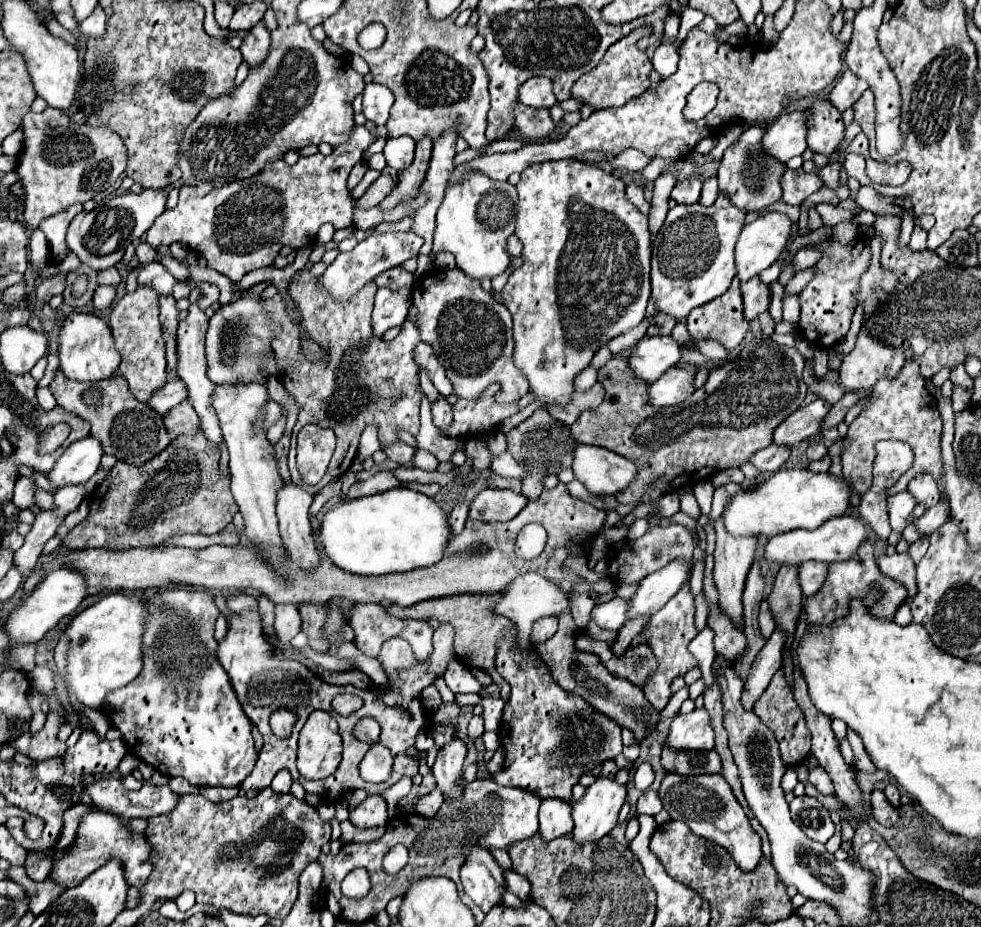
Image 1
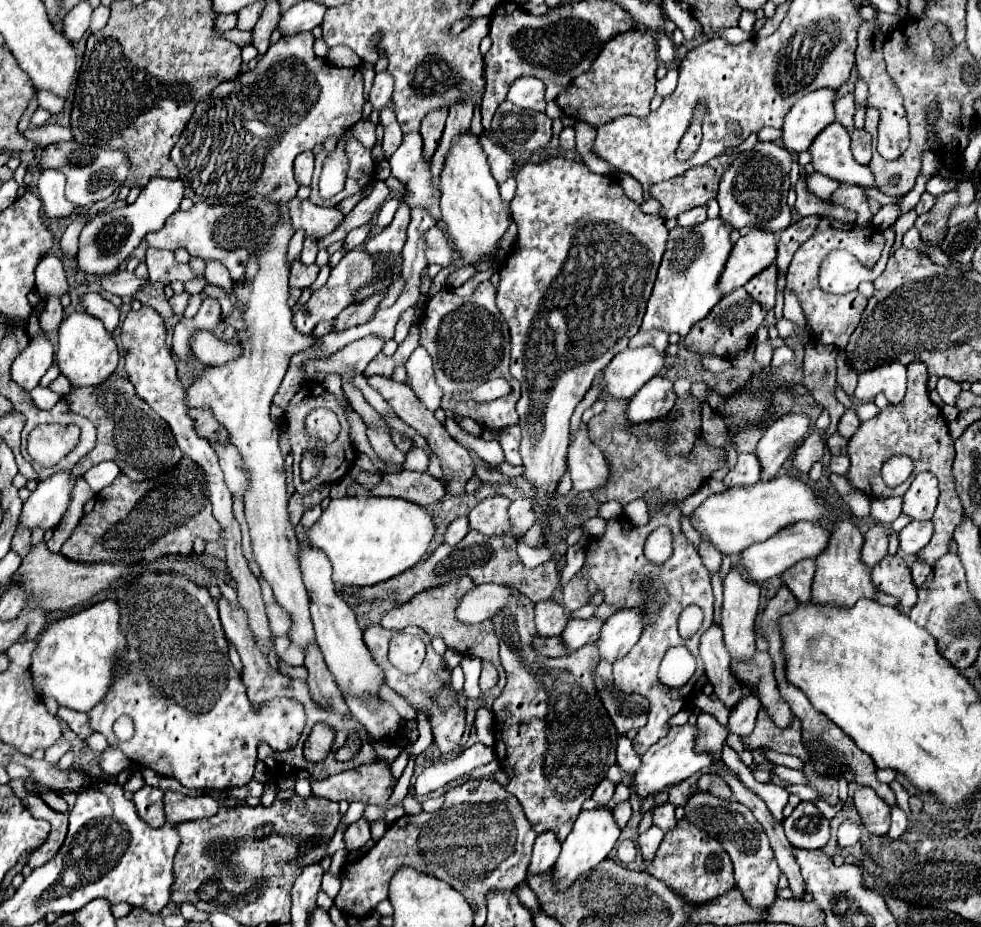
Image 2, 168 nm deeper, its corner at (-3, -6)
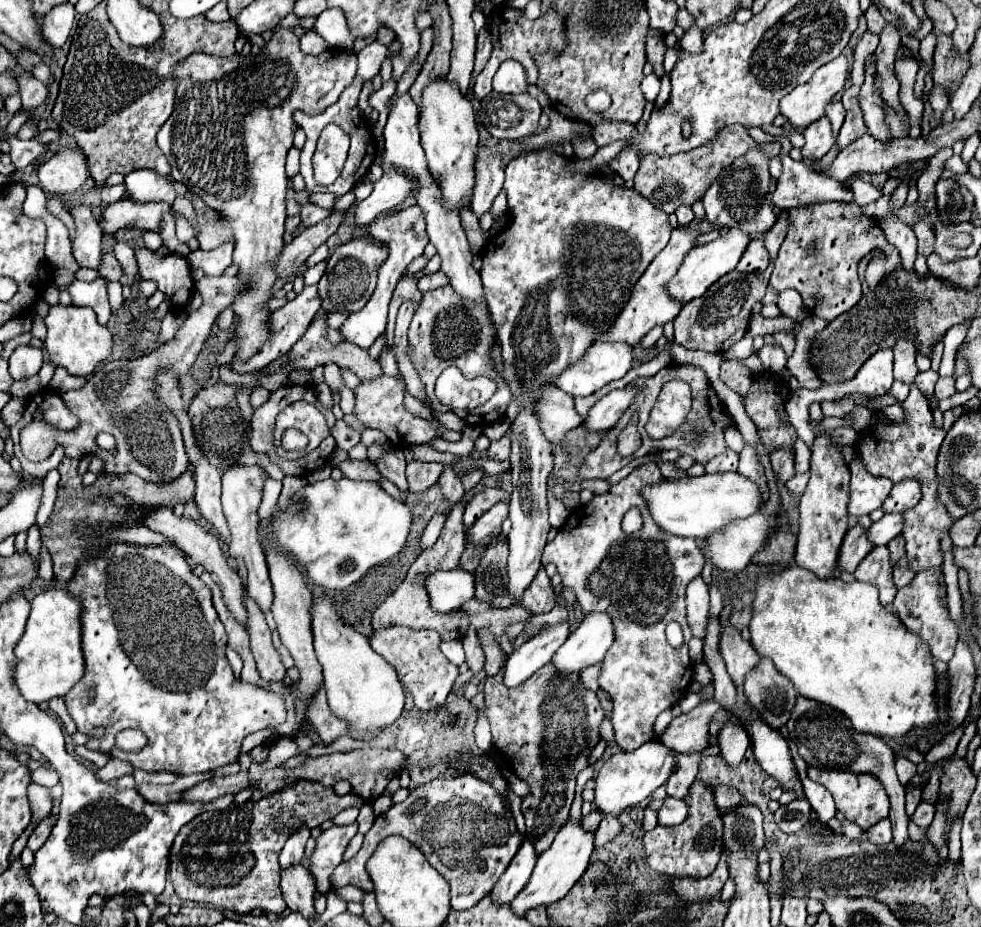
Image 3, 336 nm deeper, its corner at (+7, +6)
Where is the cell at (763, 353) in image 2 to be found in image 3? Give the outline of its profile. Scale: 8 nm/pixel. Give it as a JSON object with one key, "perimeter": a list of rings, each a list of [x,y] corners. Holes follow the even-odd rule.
{"perimeter":[[[748,332],[740,342],[732,344],[724,354],[726,360],[744,360],[748,356],[752,356],[752,334]]]}

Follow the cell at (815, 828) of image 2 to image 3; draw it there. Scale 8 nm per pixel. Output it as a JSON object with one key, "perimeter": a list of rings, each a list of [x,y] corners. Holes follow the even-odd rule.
{"perimeter":[[[792,800],[786,806],[780,806],[774,812],[774,820],[778,824],[778,828],[786,834],[794,834],[798,830],[804,828],[806,820],[810,816],[810,804],[808,800]]]}

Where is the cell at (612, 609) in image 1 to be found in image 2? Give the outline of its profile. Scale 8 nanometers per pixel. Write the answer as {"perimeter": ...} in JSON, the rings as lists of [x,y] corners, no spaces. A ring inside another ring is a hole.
{"perimeter":[[[592,616],[588,620],[578,620],[578,618],[572,618],[564,632],[562,632],[562,638],[564,642],[568,644],[570,650],[578,650],[582,648],[584,644],[588,642],[596,642],[600,638],[600,630],[604,626],[604,620]]]}

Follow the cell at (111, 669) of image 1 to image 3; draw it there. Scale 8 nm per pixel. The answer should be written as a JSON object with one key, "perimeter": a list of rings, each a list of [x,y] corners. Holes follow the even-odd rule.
{"perimeter":[[[54,588],[38,594],[32,600],[32,610],[30,610],[30,616],[26,622],[26,630],[24,630],[22,638],[18,640],[18,644],[14,646],[14,654],[16,654],[14,682],[28,702],[40,704],[54,696],[64,696],[84,676],[84,656],[82,656],[82,648],[80,648],[80,604],[78,604],[78,600],[74,596],[70,596],[66,590],[54,590]]]}

